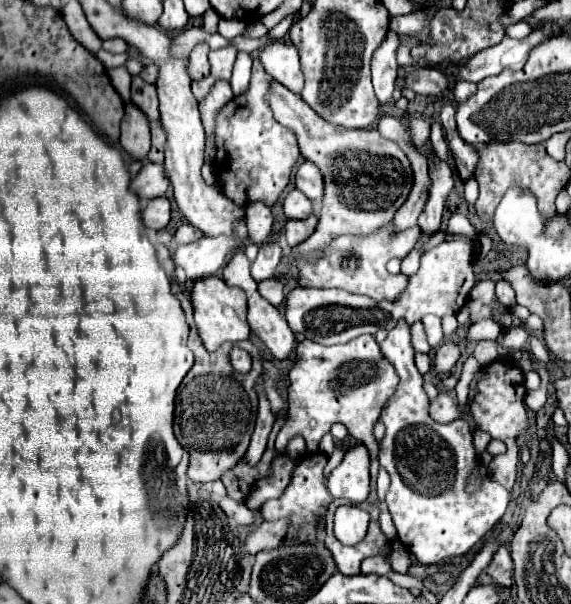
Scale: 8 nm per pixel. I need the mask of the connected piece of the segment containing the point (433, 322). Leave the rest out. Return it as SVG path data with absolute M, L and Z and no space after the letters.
M427 315L423 319L425 325L425 333L427 333L427 341L431 347L439 347L443 343L443 329L441 329L441 319L435 315Z

